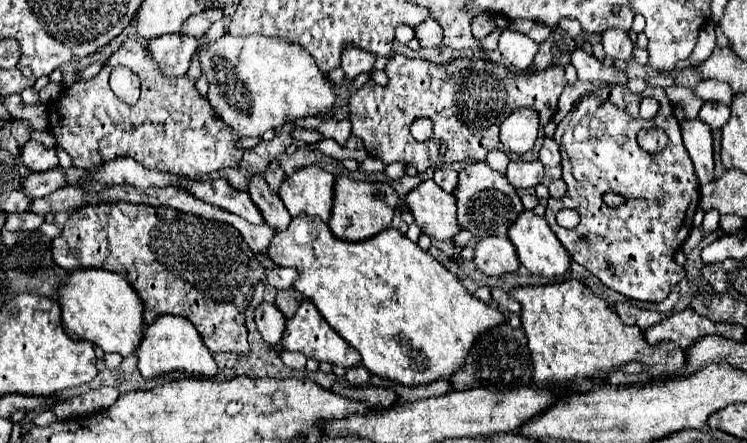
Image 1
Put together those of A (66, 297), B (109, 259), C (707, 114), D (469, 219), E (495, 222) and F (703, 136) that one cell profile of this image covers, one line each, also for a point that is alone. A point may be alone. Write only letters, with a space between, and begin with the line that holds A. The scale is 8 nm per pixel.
A
B
C
D E
F

